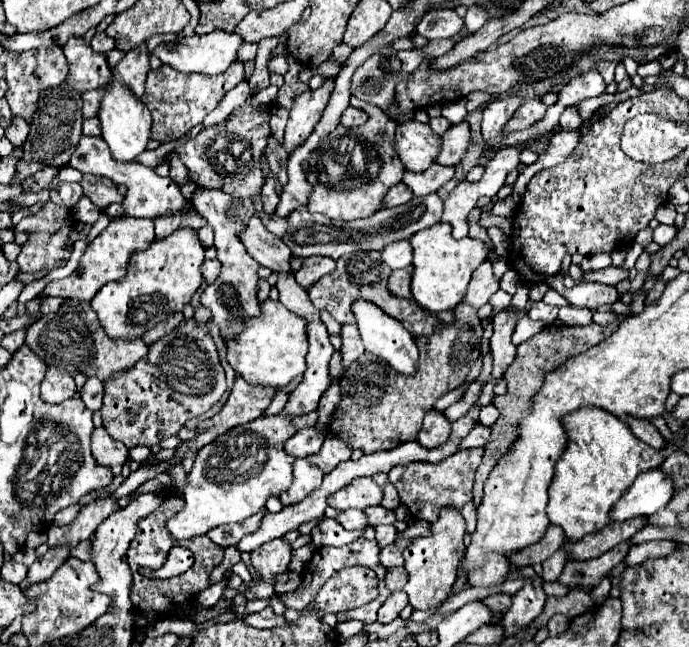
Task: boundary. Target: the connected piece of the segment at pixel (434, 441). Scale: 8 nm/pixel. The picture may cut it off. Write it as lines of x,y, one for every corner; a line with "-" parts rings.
430,410
424,416
424,426
418,434
418,442
424,448
436,448
450,438
450,432
452,432
452,422
444,416
444,412

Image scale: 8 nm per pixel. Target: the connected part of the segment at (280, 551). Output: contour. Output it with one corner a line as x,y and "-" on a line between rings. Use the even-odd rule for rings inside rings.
272,540
262,544
252,552
252,566
258,572
262,584
255,588
248,588
244,596
248,600
266,599
274,594
276,574
286,572
292,558
292,548
282,540

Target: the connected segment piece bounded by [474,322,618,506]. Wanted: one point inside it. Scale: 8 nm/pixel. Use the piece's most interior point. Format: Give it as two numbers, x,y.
554,345

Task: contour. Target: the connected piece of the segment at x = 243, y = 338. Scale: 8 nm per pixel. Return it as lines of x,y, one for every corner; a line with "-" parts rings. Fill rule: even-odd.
266,300
262,302
262,314
258,318
252,318
246,324
244,332
228,344
228,362
248,384
278,388
286,386
292,378
306,372
306,352
306,320
284,308
284,304

